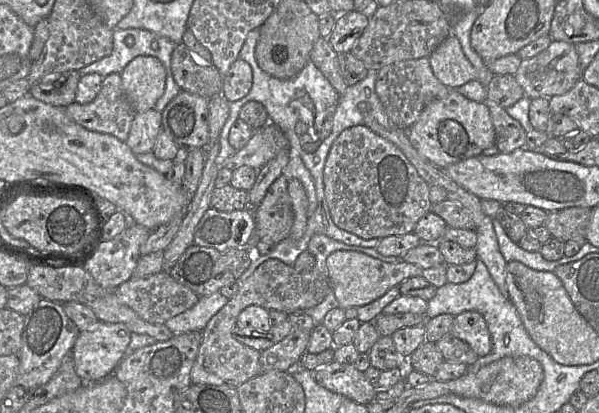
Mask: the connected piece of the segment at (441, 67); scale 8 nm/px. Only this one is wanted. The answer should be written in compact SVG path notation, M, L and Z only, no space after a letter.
M449 35L428 57L435 77L450 89L478 80L478 73L464 55L455 35Z

